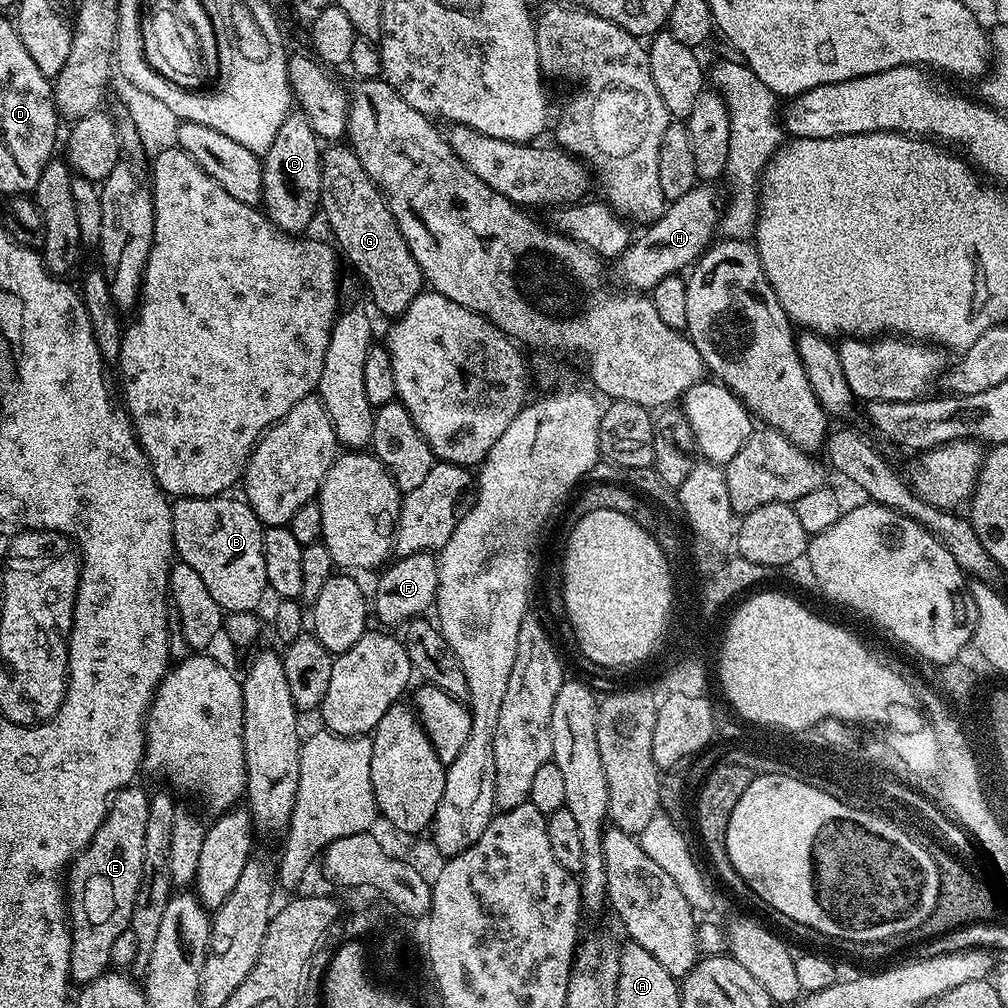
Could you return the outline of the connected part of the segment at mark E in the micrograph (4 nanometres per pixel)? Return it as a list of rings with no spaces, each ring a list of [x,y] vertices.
[[[137,786],[120,789],[112,797],[102,826],[72,861],[66,873],[66,907],[72,929],[70,980],[83,986],[109,971],[114,938],[129,931],[131,910],[142,882],[142,846],[146,846],[149,793]]]

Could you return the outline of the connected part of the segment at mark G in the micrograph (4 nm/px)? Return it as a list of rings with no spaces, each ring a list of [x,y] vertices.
[[[336,142],[323,149],[320,169],[320,206],[322,216],[328,219],[328,224],[332,227],[331,239],[335,247],[342,253],[343,259],[345,256],[356,267],[357,274],[364,279],[364,284],[372,295],[373,306],[382,315],[388,316],[387,318],[401,316],[410,306],[410,302],[414,302],[414,298],[418,298],[418,294],[425,291],[426,281],[418,262],[414,262],[410,254],[410,246],[406,246],[406,238],[402,238],[402,230],[398,230],[398,222],[394,222],[394,214],[390,214],[379,186],[370,178],[370,174],[366,174],[362,162],[358,162],[356,151],[344,142]]]

